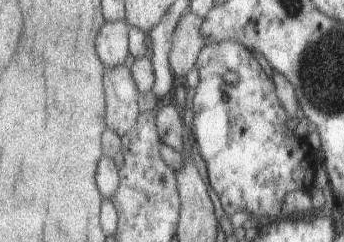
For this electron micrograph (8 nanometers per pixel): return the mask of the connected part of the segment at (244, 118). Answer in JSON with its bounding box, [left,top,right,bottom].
[192,40,322,217]

